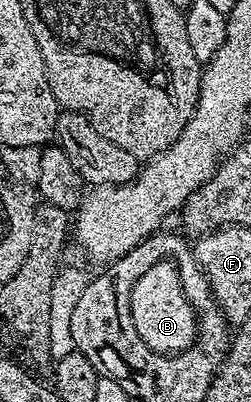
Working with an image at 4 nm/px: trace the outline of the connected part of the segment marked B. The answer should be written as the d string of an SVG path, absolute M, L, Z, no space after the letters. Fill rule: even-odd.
M163 260L142 272L129 290L132 321L139 339L156 354L175 355L194 344L198 331L195 309L188 303L179 277L179 269L170 261Z

